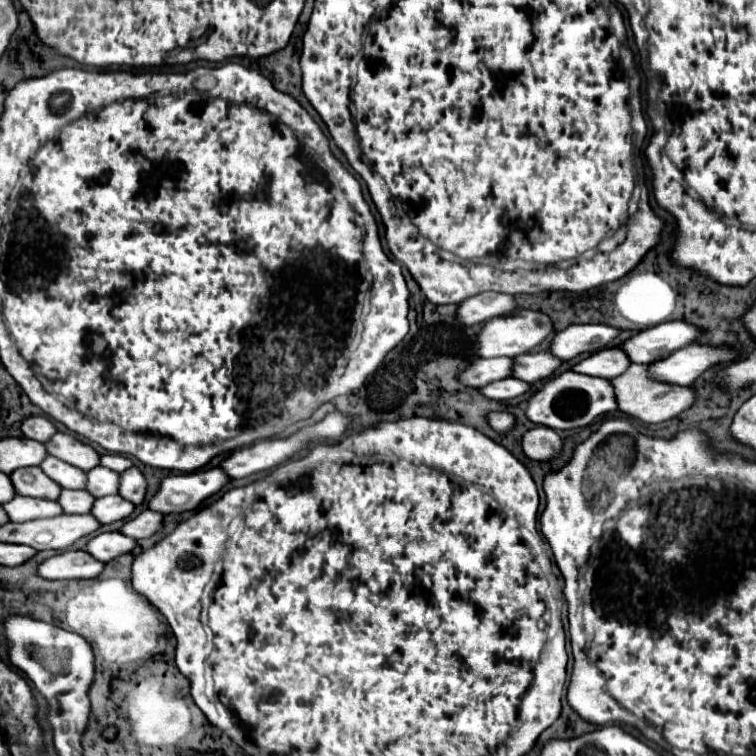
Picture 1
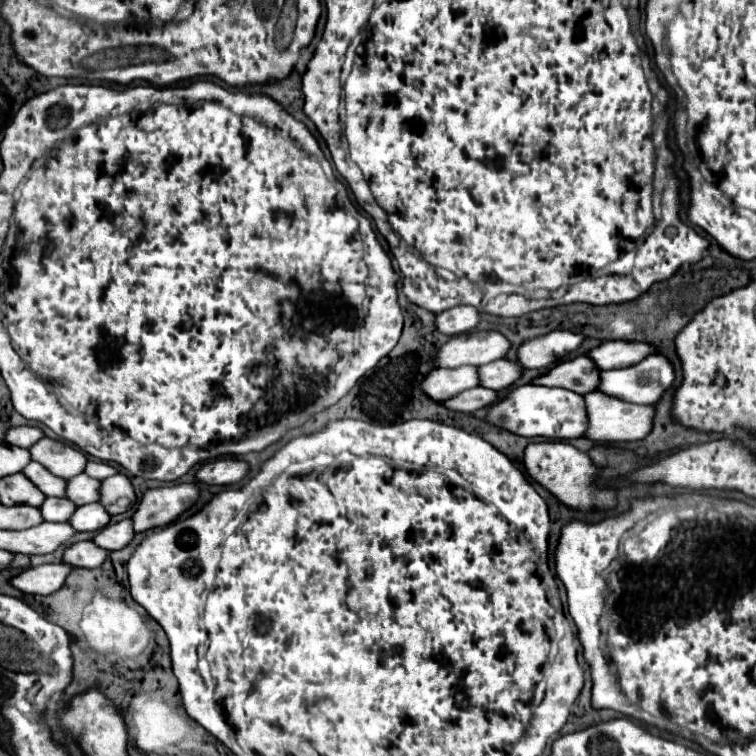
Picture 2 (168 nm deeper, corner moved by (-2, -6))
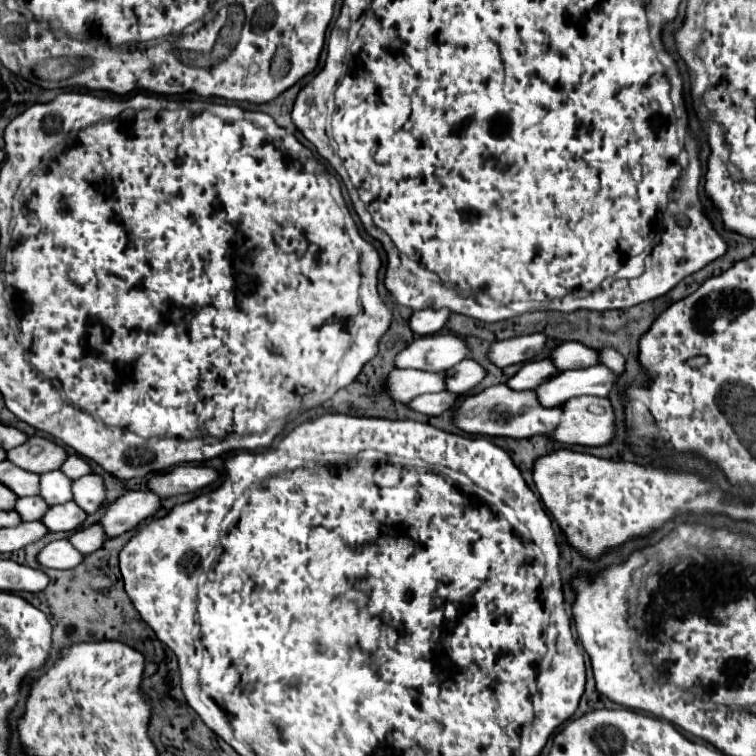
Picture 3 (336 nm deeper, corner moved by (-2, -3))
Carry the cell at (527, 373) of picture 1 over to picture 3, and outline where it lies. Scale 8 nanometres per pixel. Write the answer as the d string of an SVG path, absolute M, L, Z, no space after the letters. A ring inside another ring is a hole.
M473 359L461 361L461 365L455 365L453 369L447 371L447 391L453 393L467 393L473 387L477 387L485 379L487 371Z

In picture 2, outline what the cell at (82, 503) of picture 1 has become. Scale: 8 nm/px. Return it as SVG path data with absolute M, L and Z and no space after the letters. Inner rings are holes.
M45 498L41 504L41 516L47 522L67 522L69 514L75 512L75 504L65 498Z

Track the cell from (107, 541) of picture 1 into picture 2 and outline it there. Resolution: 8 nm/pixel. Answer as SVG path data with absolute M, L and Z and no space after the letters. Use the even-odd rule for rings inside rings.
M77 542L65 548L63 562L71 564L75 568L97 568L103 564L109 552L103 548L97 548L93 542Z

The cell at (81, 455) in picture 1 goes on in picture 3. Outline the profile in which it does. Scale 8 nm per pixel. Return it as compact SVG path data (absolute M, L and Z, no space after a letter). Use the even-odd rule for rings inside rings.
M29 437L23 445L7 453L7 459L13 461L17 467L29 469L39 475L61 469L65 457L67 457L65 449L45 437Z

